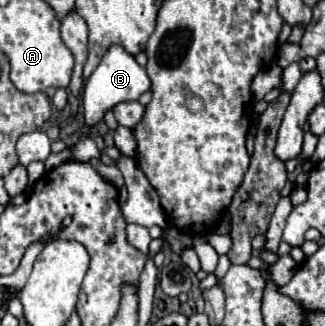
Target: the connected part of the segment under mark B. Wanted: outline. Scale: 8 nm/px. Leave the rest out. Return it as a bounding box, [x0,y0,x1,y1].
[84,46,150,124]

